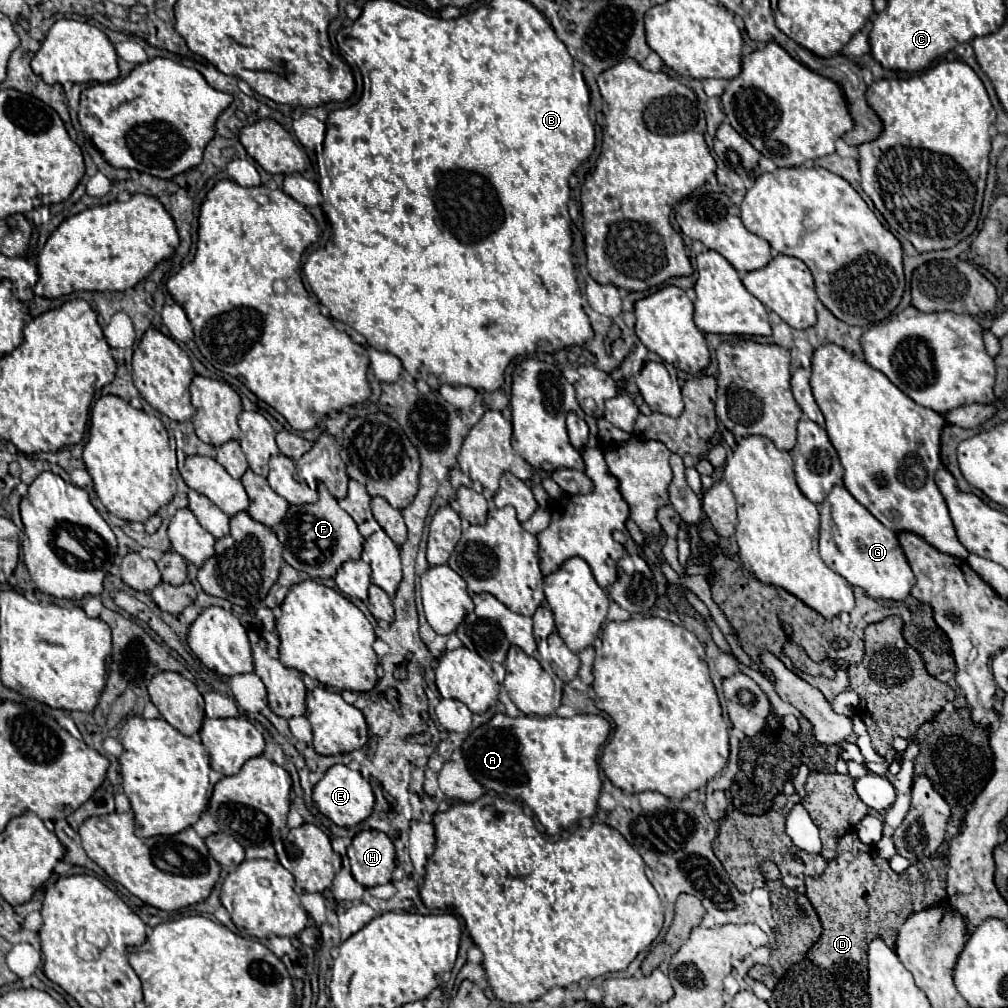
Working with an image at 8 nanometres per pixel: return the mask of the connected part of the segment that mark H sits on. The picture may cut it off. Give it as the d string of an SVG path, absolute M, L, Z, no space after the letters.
M361 830L353 838L346 853L355 880L365 888L391 882L391 872L395 870L395 848L393 842L379 830Z

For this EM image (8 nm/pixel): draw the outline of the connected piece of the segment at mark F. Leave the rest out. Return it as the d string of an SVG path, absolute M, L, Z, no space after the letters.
M319 486L319 500L305 506L289 506L285 518L273 528L283 544L283 560L311 578L335 578L337 570L347 560L359 560L363 552L363 536L355 520L337 504L325 486Z

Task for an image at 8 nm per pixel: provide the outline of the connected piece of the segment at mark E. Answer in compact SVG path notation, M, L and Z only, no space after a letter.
M337 764L333 766L333 770L325 772L325 776L313 788L313 800L323 816L333 820L337 826L345 826L345 828L357 826L359 822L367 820L375 806L375 796L369 782L359 772L347 768L345 764Z

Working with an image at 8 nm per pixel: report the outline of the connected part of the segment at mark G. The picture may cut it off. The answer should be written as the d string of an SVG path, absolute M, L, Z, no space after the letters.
M833 486L831 494L819 504L821 512L821 538L819 552L825 564L841 574L851 586L861 586L871 598L877 600L903 600L913 584L915 574L903 554L897 534L885 528L865 506L861 506L845 486Z

